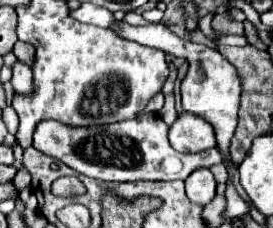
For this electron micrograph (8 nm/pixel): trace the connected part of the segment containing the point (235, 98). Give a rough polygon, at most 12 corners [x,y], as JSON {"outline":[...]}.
{"outline":[[163,25],[115,33],[189,61],[181,105],[215,129],[227,151],[241,81],[217,49]]}

